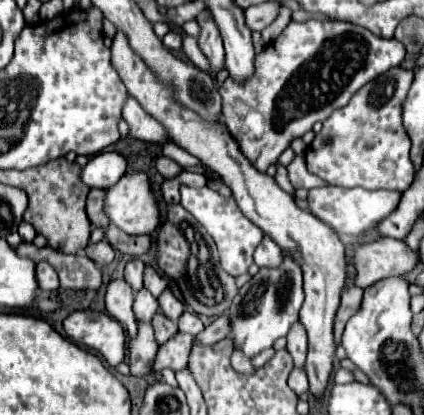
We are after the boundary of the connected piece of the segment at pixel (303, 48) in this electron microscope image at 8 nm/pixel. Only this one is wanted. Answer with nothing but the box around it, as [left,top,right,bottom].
[220,20,406,172]

